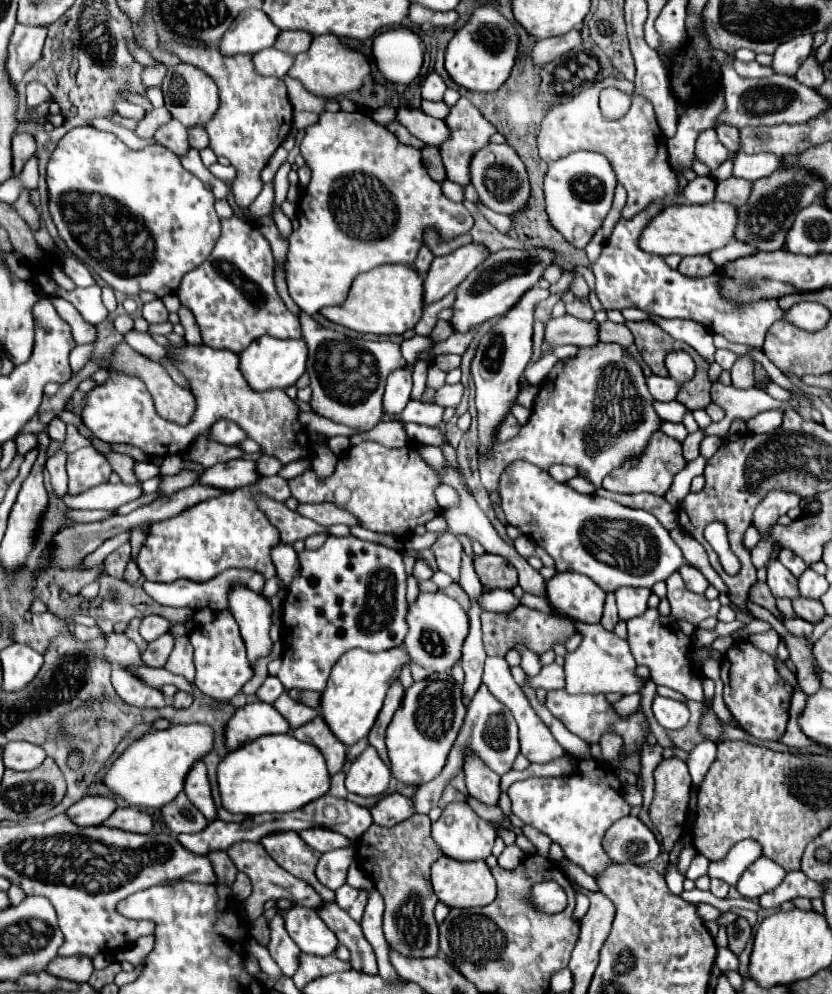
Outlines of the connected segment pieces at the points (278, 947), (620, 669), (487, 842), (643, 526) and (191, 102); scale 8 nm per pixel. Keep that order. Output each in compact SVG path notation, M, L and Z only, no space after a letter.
M276 914L271 923L271 941L267 945L271 957L277 961L277 965L281 967L281 971L291 977L297 973L299 969L299 955L301 949L295 945L295 941L289 937L287 929L285 929L284 919L281 915Z
M575 621L577 631L583 635L583 643L577 651L567 653L565 657L565 689L567 693L637 693L645 687L649 679L641 679L635 673L635 659L631 657L629 645L625 639L619 639L615 633L603 629L601 625L587 625Z
M464 801L447 805L447 809L439 817L439 821L433 823L431 835L433 835L435 843L441 847L443 855L447 855L455 861L479 861L479 859L487 859L491 855L497 831L487 821L483 821Z
M517 461L503 471L499 483L501 507L509 525L519 527L527 537L531 537L539 547L543 547L555 561L557 571L575 571L593 579L603 591L615 591L619 587L647 587L665 581L669 575L677 573L681 567L689 565L683 551L671 539L669 531L647 511L623 507L611 499L601 499L595 495L581 495L567 483L557 483L539 467Z
M179 63L175 67L169 67L161 87L163 87L167 111L173 115L173 119L177 119L185 127L207 125L213 119L213 115L219 107L219 97L217 97L215 83L211 81L211 77L207 77L201 69L195 69L193 65Z

